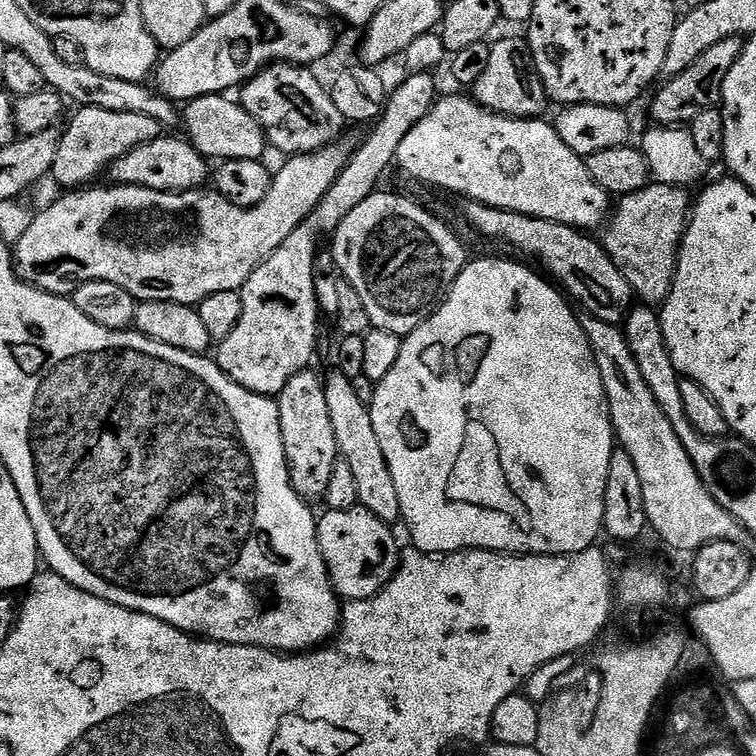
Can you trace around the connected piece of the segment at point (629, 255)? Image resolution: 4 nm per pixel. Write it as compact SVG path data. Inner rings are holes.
M649 182L642 190L619 197L603 225L606 254L610 254L614 266L622 270L633 293L639 299L641 296L645 305L663 305L676 281L676 260L694 203L688 192L687 187L678 184Z

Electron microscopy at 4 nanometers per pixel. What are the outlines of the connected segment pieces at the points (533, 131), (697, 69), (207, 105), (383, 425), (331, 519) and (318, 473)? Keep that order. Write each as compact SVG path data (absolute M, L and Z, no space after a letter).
M468 94L448 96L445 100L443 97L437 99L426 118L422 118L422 122L418 122L406 138L402 138L395 167L424 184L433 184L436 188L445 188L448 192L464 196L467 201L478 200L502 210L562 222L571 228L599 229L610 212L610 194L592 180L585 157L574 154L574 150L562 142L555 127L546 121L544 118L515 120L513 116L490 112Z
M742 36L722 38L722 42L710 46L706 54L701 54L692 65L686 66L682 74L667 77L663 81L665 84L661 83L655 89L657 92L652 100L651 123L656 126L688 126L694 118L698 118L698 114L702 114L702 110L717 107L721 103L720 95L724 89L726 74L730 74L734 62L738 62L745 43L745 37Z
M228 94L199 96L187 101L182 108L183 128L187 140L212 162L259 160L265 155L263 152L270 148L262 126L258 126L245 108Z
M473 259L464 265L464 269L458 274L458 278L452 283L452 287L448 289L448 295L444 297L440 307L432 313L432 317L429 320L423 320L413 332L409 332L407 336L403 337L404 345L402 346L402 354L398 354L398 362L394 362L394 366L390 369L390 374L386 374L386 378L382 378L376 384L374 402L370 405L372 421L374 422L374 434L378 434L378 443L382 445L382 454L386 454L386 466L390 466L390 478L394 478L394 487L398 490L400 520L402 524L408 527L408 532L412 535L412 540L410 540L411 547L416 548L419 552L427 552L429 554L447 554L465 550L527 554L529 556L569 556L570 554L578 554L582 550L593 547L597 543L596 539L602 536L606 478L610 474L610 458L618 447L616 434L612 431L612 419L610 418L602 374L596 365L590 342L580 325L580 316L577 309L569 303L565 293L555 283L549 282L539 271L536 271L537 273L531 272L526 265L515 264L512 260L475 260Z
M359 506L325 513L324 517L319 517L316 537L337 596L348 602L377 596L392 581L400 566L402 548L396 545L393 529L386 522L374 518L370 510Z
M312 371L294 374L294 378L290 378L290 382L286 382L286 386L280 391L278 403L282 446L286 454L290 482L306 502L320 502L328 493L330 478L334 474L340 451L334 438L334 426L330 422L330 410L326 406L324 380Z

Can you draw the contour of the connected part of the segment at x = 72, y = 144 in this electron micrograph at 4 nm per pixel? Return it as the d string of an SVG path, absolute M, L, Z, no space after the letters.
M80 108L77 116L60 133L60 145L54 154L54 166L51 179L56 179L64 190L80 190L91 185L99 172L107 173L118 158L122 158L130 150L142 146L162 135L162 129L154 118L145 118L143 114L118 114L118 110L102 110L101 108Z

